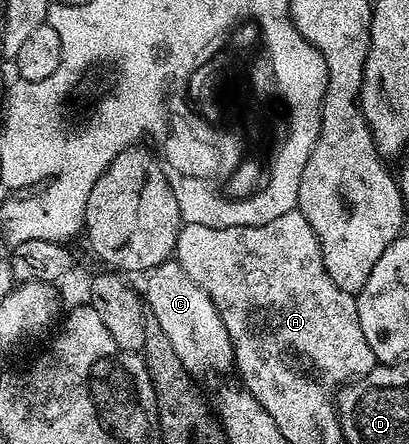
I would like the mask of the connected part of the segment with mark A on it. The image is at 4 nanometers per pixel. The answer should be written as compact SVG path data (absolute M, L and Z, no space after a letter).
M300 209L287 211L283 215L279 215L279 219L271 219L271 223L266 223L263 226L214 228L203 227L198 223L182 224L175 250L175 260L183 267L183 271L187 271L187 275L191 275L191 279L195 279L195 283L199 283L199 287L203 287L203 291L207 291L207 295L211 295L211 303L215 303L215 307L223 319L223 327L227 327L227 335L231 335L233 340L233 359L236 372L239 375L251 375L253 367L259 365L261 355L269 355L269 351L273 355L275 349L281 351L289 345L306 350L308 354L312 354L315 361L320 362L321 366L333 368L337 372L360 375L370 373L374 365L378 364L371 347L367 347L367 338L363 336L363 327L359 327L356 296L335 287L335 279L331 279L331 275L327 275L327 271L323 267L323 251L319 239L315 235L311 223L307 223L307 219L301 214Z

